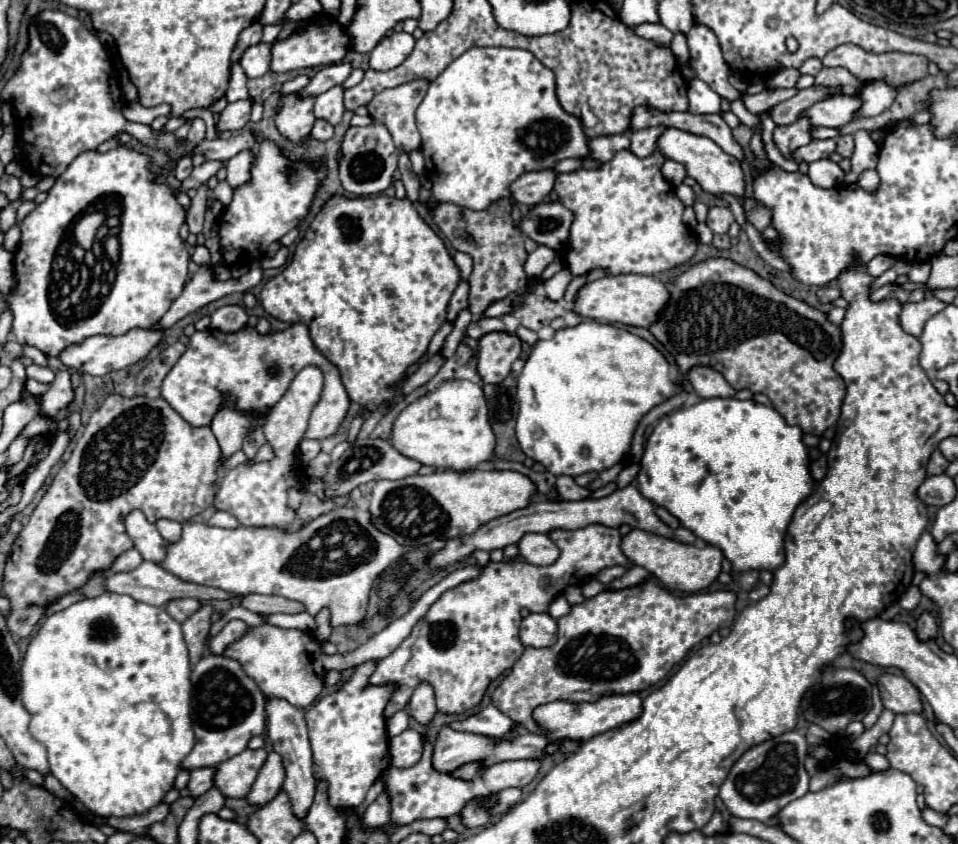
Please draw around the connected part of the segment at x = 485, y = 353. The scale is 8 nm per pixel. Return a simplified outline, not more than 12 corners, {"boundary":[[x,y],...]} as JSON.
{"boundary":[[506,332],[480,338],[478,374],[500,384],[520,356],[520,338]]}

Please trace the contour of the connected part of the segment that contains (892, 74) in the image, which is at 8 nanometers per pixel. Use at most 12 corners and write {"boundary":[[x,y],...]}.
{"boundary":[[840,44],[822,58],[862,82],[904,86],[924,78],[928,60]]}

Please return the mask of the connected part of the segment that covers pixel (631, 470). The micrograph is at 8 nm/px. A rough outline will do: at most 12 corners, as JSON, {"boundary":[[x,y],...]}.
{"boundary":[[624,466],[616,478],[618,488],[628,486],[638,474],[636,466]]}

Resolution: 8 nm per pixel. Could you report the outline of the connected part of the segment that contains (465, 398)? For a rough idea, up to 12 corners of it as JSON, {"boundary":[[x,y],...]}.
{"boundary":[[446,380],[408,404],[392,446],[472,470],[494,452],[482,386]]}

